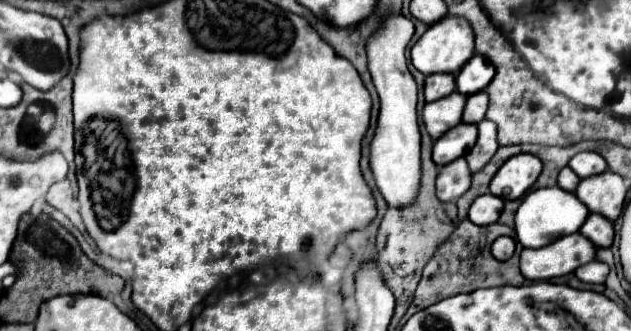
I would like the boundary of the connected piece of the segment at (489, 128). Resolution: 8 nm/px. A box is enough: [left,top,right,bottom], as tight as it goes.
[466,120,498,174]

